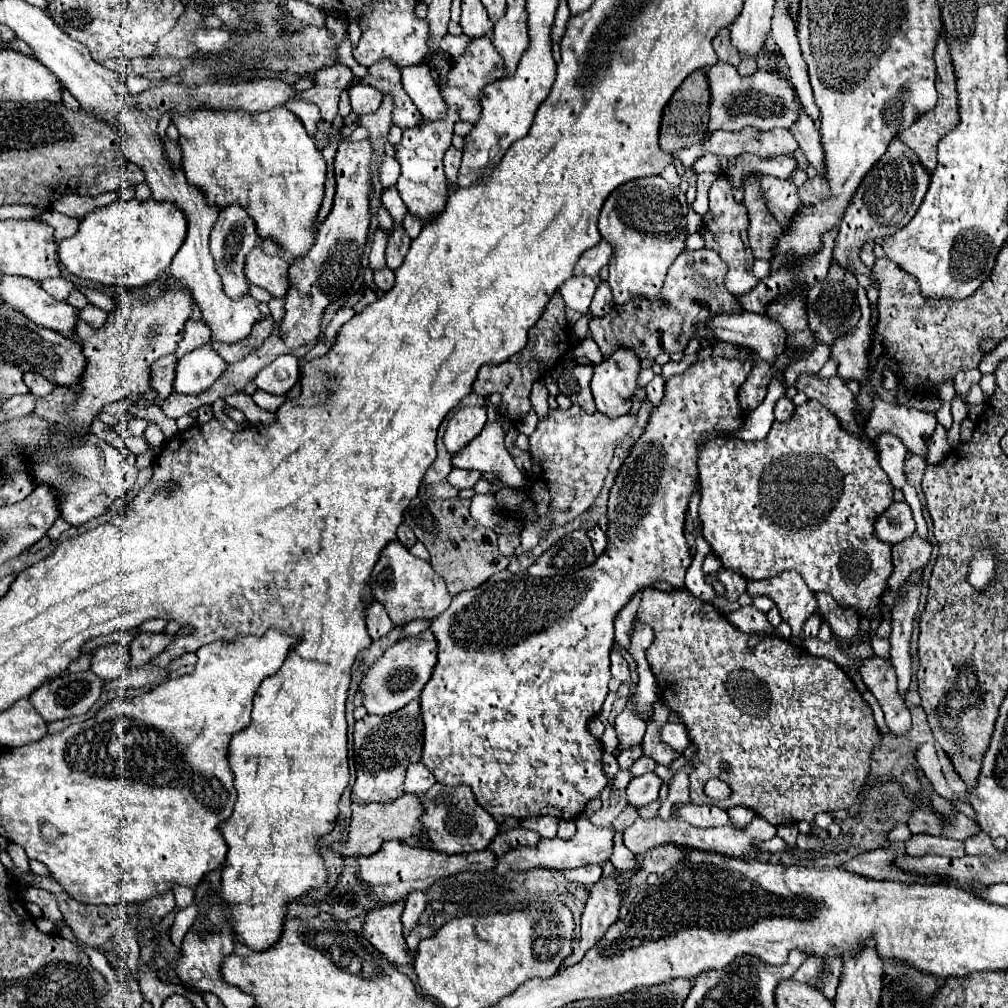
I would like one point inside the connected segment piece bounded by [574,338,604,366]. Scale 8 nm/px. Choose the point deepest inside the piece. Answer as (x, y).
(587, 347)

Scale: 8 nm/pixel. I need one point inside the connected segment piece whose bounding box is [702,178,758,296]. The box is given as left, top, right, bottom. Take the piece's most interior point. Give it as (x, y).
(726, 235)

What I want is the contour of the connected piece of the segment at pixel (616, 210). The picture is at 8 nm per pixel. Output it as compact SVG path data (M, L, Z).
M662 176L638 178L618 186L602 206L598 230L612 246L610 276L614 304L626 304L632 298L654 300L666 278L666 270L686 248L686 216L674 194L674 188Z

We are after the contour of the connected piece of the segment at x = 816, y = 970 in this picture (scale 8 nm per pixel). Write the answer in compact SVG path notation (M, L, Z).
M810 956L794 974L794 980L820 990L828 1000L834 1000L842 972L842 960L826 956Z

